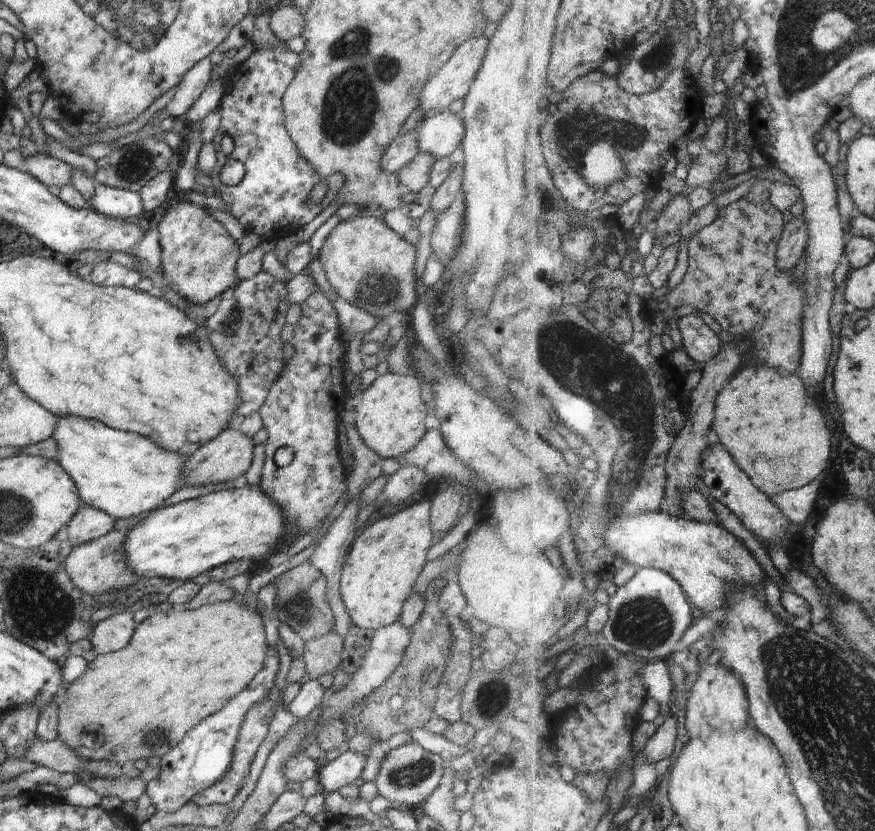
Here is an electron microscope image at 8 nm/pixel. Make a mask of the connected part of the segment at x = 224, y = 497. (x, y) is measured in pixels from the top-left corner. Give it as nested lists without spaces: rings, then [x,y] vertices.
[[[246,485],[243,488],[228,488],[218,492],[211,492],[210,494],[199,496],[197,498],[182,501],[173,506],[166,507],[162,510],[154,510],[149,512],[146,518],[143,518],[137,525],[134,525],[127,533],[126,540],[123,542],[123,551],[125,552],[127,563],[140,578],[164,577],[172,580],[191,581],[192,578],[200,576],[213,568],[218,568],[226,563],[232,561],[247,560],[252,562],[264,562],[268,560],[272,554],[277,552],[287,552],[289,538],[287,537],[287,520],[283,515],[282,509],[275,503],[261,488],[260,486]]]

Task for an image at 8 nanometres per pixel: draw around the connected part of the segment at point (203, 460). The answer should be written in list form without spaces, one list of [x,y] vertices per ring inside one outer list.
[[[230,428],[222,431],[214,440],[203,444],[186,458],[185,466],[181,470],[185,481],[183,486],[206,486],[244,476],[252,464],[254,447],[252,438],[247,438],[239,430]]]

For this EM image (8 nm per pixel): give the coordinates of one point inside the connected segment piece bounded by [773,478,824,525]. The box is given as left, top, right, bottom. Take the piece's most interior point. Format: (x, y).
(798, 504)

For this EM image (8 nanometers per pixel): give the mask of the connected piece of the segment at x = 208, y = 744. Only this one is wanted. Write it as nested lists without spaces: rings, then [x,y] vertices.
[[[269,646],[262,670],[232,700],[229,700],[222,710],[206,717],[189,730],[177,745],[169,748],[168,752],[161,756],[160,775],[148,781],[145,789],[156,807],[156,812],[175,813],[182,806],[194,801],[196,794],[210,788],[224,777],[232,763],[233,748],[246,713],[256,702],[266,698],[278,671],[279,656]]]

